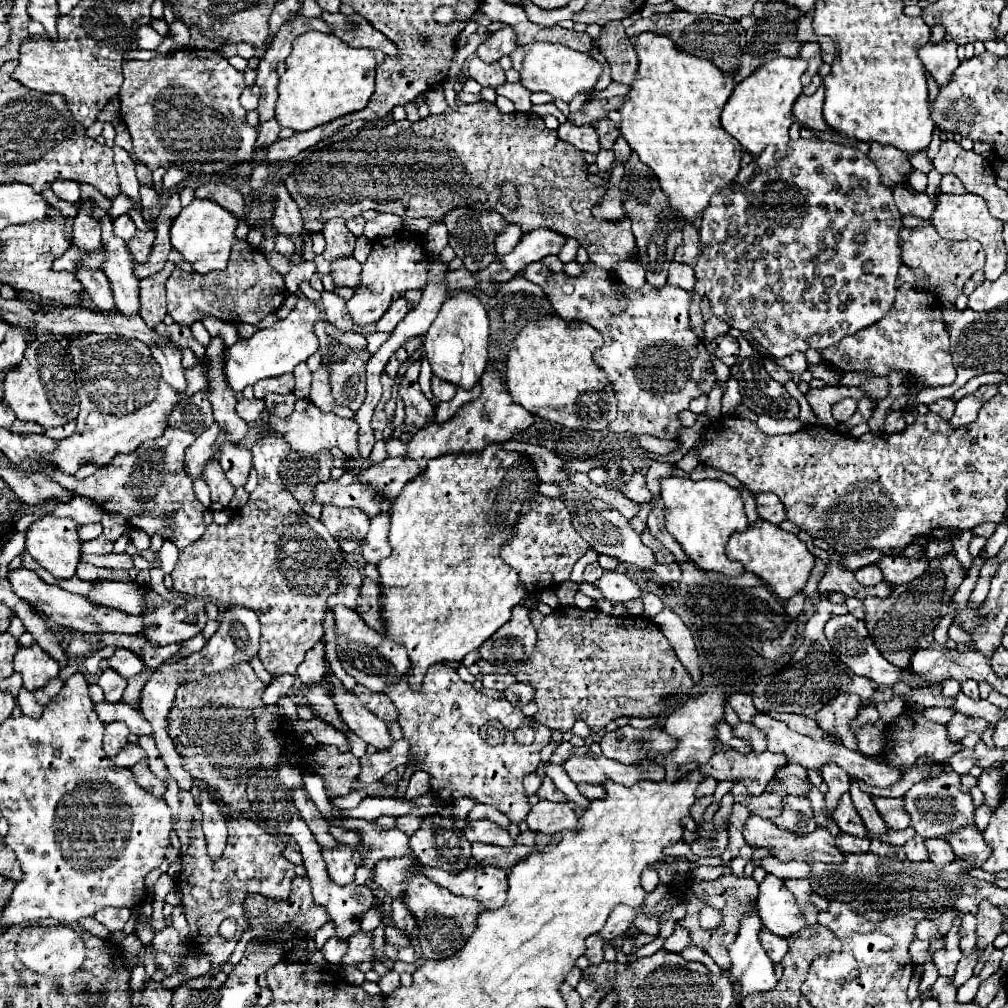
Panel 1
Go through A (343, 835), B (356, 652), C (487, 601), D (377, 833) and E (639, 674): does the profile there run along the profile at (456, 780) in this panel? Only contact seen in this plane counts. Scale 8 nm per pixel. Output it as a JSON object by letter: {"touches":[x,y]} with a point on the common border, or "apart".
{"A":"apart","B":{"touches":[392,683]},"C":{"touches":[424,676]},"D":"apart","E":{"touches":[543,725]}}

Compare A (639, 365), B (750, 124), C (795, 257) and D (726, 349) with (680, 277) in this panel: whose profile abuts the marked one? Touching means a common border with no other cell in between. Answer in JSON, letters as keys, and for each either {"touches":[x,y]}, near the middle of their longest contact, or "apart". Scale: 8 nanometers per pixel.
{"A":{"touches":[680,287]},"B":"apart","C":{"touches":[694,277]},"D":"apart"}

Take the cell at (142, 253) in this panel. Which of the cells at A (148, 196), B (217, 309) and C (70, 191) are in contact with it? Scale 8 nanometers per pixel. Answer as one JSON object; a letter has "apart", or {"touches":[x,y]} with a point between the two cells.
{"A":"apart","B":"apart","C":"apart"}

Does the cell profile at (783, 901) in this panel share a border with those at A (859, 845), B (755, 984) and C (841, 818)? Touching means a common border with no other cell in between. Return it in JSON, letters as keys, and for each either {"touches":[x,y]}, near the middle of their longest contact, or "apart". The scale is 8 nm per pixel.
{"A":"apart","B":{"touches":[759,917]},"C":"apart"}

